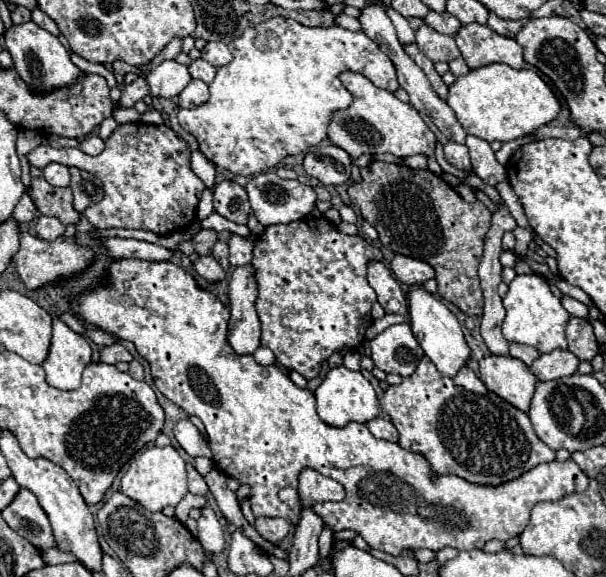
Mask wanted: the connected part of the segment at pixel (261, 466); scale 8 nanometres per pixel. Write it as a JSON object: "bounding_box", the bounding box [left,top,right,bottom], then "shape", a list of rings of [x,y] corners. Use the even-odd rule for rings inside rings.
{"bounding_box":[73,259,589,557],"shape":[[[119,259],[111,263],[107,285],[75,299],[73,311],[87,323],[135,343],[137,351],[149,361],[157,389],[175,405],[183,405],[189,415],[197,415],[203,421],[215,465],[225,475],[251,487],[249,503],[255,517],[283,517],[297,525],[301,517],[297,479],[303,469],[311,467],[345,487],[343,501],[313,505],[313,511],[331,531],[351,529],[361,535],[369,547],[379,551],[383,549],[393,557],[403,551],[417,551],[423,547],[431,551],[455,547],[461,551],[481,549],[491,539],[507,541],[521,535],[529,523],[529,513],[535,503],[559,501],[571,493],[585,491],[589,485],[587,475],[571,459],[563,463],[541,463],[521,477],[495,487],[469,483],[457,475],[435,475],[433,479],[431,465],[423,455],[407,451],[397,443],[375,439],[365,425],[349,423],[345,427],[331,427],[323,423],[317,417],[315,397],[311,391],[299,389],[277,365],[263,367],[251,355],[239,357],[231,345],[227,345],[229,311],[215,295],[199,289],[195,279],[171,261]],[[283,487],[291,487],[293,507],[279,499],[279,491]]]}

